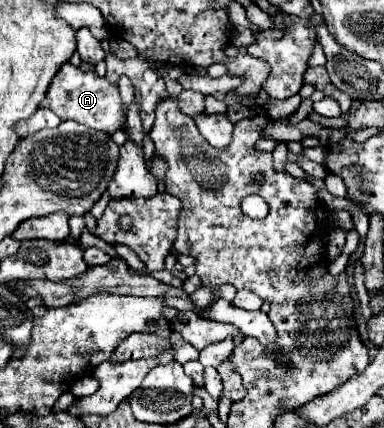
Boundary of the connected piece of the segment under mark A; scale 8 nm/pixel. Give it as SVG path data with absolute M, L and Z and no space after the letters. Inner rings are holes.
M65 62L55 74L55 78L51 80L51 86L41 106L53 110L61 120L75 120L79 124L85 124L89 128L95 128L107 134L115 134L117 130L125 126L123 100L119 96L117 84L109 82L107 78L97 76L93 70L83 72L81 68L71 66L69 62Z

